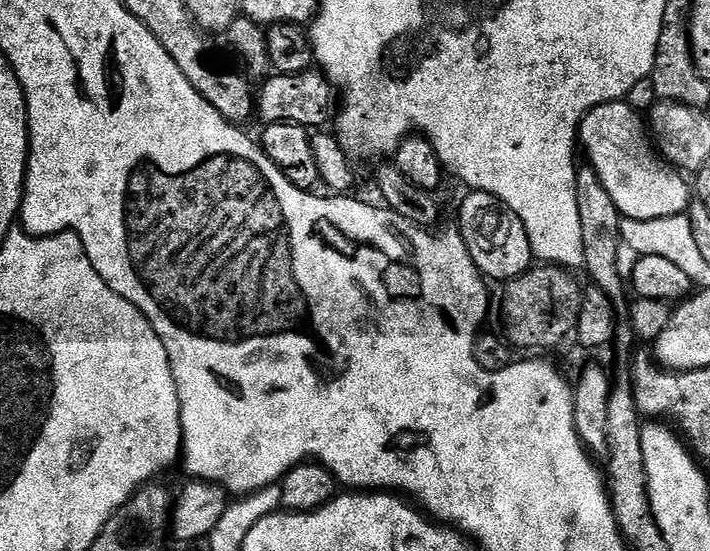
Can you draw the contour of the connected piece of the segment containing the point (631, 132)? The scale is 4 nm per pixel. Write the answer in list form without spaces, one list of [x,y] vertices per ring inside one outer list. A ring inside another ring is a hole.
[[[627,99],[611,100],[594,110],[585,114],[580,121],[579,143],[584,143],[584,148],[588,151],[588,160],[592,163],[592,168],[597,172],[605,190],[612,195],[612,200],[622,217],[629,220],[657,220],[663,216],[679,216],[687,213],[688,190],[690,194],[690,184],[683,180],[679,171],[671,167],[663,166],[659,168],[656,164],[647,164],[632,147],[636,144],[636,135],[640,132],[640,116],[628,105]]]

